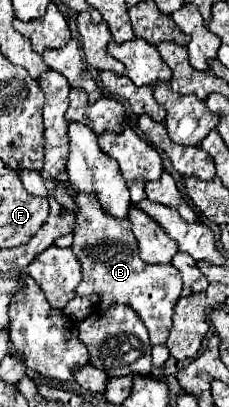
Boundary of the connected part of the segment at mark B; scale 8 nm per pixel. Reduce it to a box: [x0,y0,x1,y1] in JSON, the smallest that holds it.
[71,195,183,345]

